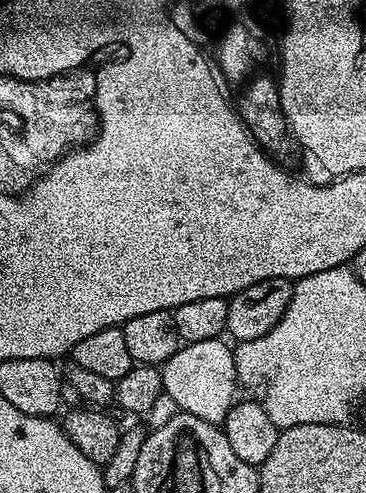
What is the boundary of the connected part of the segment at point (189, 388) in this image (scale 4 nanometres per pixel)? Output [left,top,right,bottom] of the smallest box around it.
[160,338,239,426]

